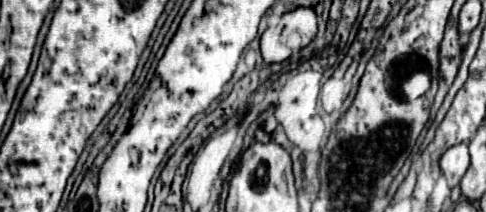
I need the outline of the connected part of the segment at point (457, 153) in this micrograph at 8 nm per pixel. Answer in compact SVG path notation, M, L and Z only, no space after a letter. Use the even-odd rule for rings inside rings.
M466 143L450 147L450 151L446 151L446 155L442 155L442 159L440 159L440 169L442 169L450 189L460 183L460 179L468 171L468 167L470 167L470 153L468 153Z

